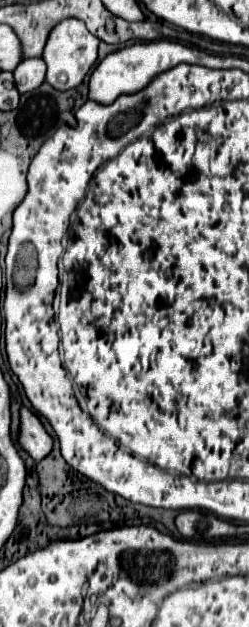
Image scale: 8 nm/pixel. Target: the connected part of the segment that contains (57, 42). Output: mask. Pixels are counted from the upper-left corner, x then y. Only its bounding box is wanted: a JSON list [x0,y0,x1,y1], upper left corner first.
[43,19,99,91]

